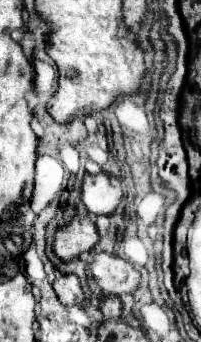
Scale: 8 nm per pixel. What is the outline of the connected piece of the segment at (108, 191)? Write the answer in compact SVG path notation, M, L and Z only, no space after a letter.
M85 174L85 182L81 184L81 200L85 204L85 208L89 210L91 216L99 216L99 214L113 214L115 208L119 206L119 202L123 200L123 190L121 190L121 182L113 176L113 174Z

